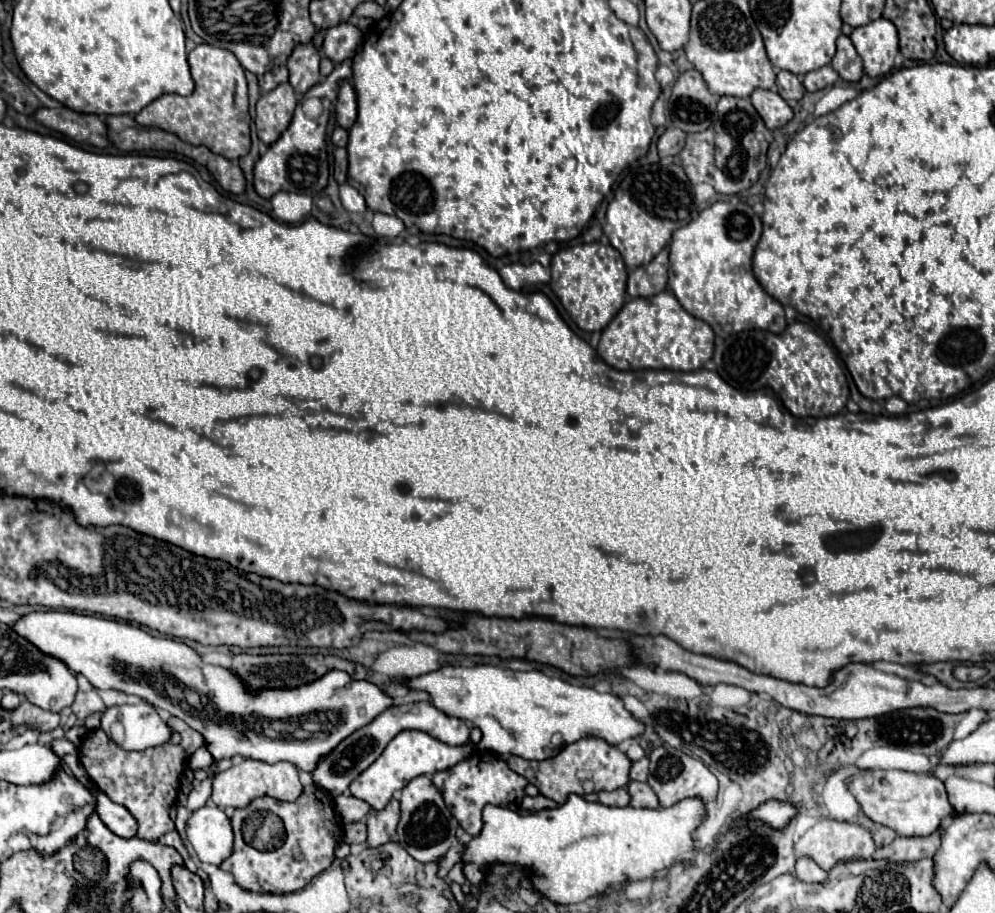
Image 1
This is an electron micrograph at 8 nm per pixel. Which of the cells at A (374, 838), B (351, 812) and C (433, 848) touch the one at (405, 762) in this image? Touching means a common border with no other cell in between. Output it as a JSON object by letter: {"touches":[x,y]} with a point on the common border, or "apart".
{"A":{"touches":[384,805]},"B":{"touches":[361,799]},"C":{"touches":[414,778]}}

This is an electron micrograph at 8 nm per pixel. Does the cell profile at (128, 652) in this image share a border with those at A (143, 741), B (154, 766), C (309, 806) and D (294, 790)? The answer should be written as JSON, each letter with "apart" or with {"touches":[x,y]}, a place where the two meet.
{"A":{"touches":[150,704]},"B":{"touches":[188,727]},"C":{"touches":[305,771]},"D":{"touches":[273,762]}}

